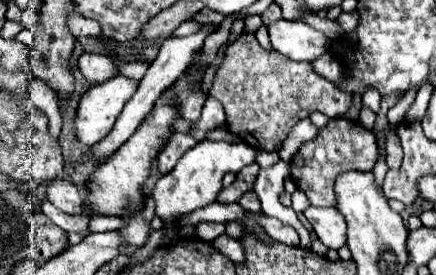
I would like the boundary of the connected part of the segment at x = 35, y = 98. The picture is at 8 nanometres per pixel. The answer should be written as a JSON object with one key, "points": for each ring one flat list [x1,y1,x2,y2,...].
{"points":[[31,78,25,96,25,104,26,107,35,105,47,114,47,118,49,118,49,134,57,142,59,134,61,134,61,126,63,126,63,118,61,118,61,108,59,108,57,94,43,80]]}

